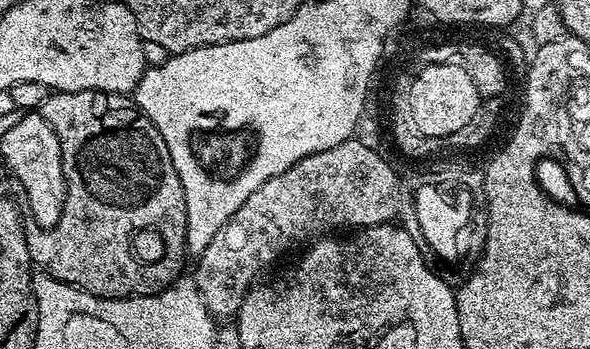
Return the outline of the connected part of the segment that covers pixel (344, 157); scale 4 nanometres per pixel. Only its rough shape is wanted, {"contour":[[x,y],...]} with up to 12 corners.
{"contour":[[356,136],[259,184],[196,259],[236,319],[288,250],[392,223],[403,186]]}

